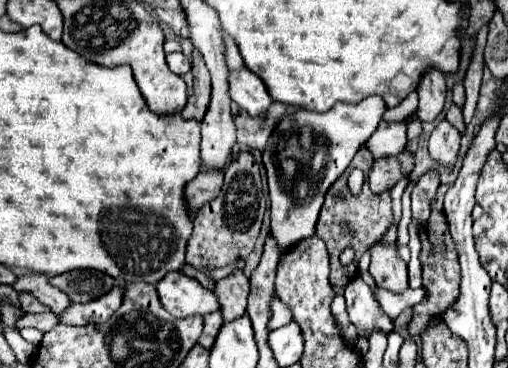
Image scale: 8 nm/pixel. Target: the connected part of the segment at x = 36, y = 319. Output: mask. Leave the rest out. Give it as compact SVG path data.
M52 311L48 313L26 313L22 319L18 319L16 327L22 329L22 327L36 327L38 331L42 333L48 333L52 331L60 321L56 319L56 315Z

